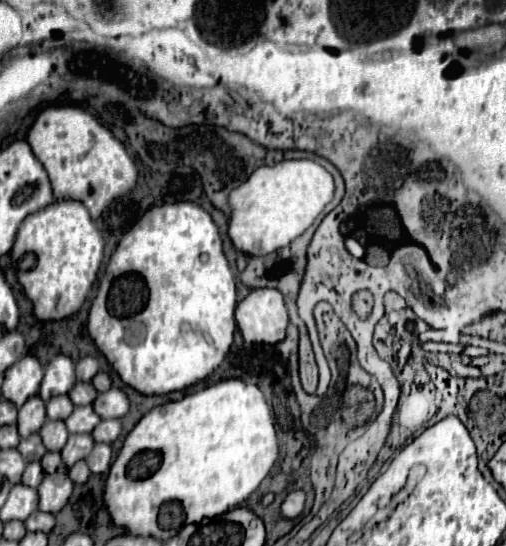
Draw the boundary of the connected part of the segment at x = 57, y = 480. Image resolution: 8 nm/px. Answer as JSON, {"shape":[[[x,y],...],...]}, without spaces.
{"shape":[[[61,464],[55,474],[47,474],[39,486],[39,510],[57,514],[69,500],[73,482],[67,476],[67,466]]]}

